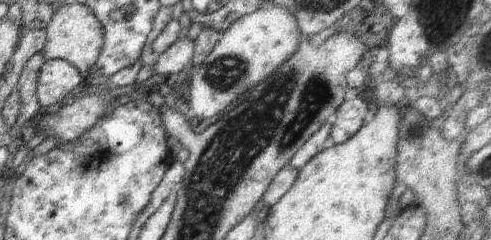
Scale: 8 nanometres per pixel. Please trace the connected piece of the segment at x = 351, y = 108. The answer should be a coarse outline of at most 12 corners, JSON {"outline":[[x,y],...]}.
{"outline":[[360,96],[344,100],[330,121],[329,144],[341,144],[364,125]]}

